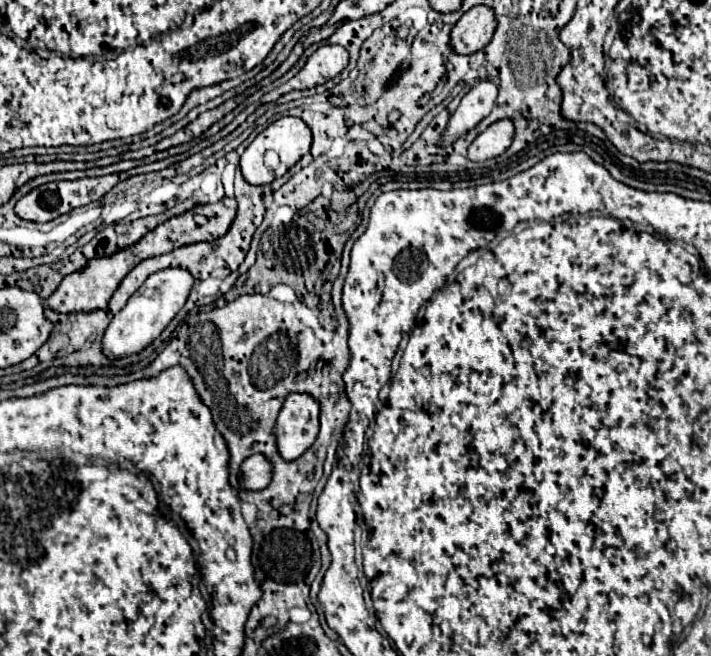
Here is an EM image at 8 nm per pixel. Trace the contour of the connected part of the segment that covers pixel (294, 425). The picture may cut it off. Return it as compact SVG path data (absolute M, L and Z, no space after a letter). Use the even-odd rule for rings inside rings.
M289 395L273 427L277 451L283 461L299 459L319 433L319 403L311 395Z

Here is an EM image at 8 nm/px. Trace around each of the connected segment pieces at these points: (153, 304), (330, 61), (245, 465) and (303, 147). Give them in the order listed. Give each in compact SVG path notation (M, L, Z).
M171 267L167 271L157 271L149 275L147 281L131 295L127 305L109 323L101 339L103 355L109 359L123 359L143 351L149 343L153 343L153 339L161 335L161 331L171 323L171 319L185 305L191 285L193 285L191 275L187 275L187 271L183 271L181 267L175 267L175 269Z
M323 45L319 47L305 63L305 67L287 83L279 85L271 93L263 97L263 103L277 101L281 95L293 91L293 89L311 89L315 85L327 83L335 75L339 75L349 63L349 55L345 47L339 45Z
M251 455L241 463L241 487L261 491L271 481L271 463L263 455Z
M281 117L259 133L241 155L241 175L251 185L267 185L283 177L311 149L311 129L299 117Z

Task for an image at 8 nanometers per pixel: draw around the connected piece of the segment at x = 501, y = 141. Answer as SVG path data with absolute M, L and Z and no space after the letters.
M509 119L495 121L469 145L469 159L471 161L493 159L493 157L501 155L511 145L513 137L512 121Z

